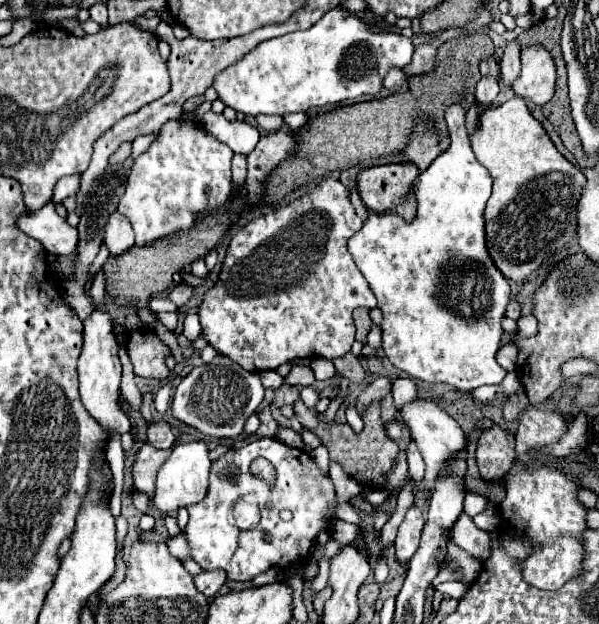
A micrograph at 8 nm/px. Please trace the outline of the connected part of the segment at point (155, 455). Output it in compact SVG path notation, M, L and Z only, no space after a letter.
M145 443L139 449L133 463L133 483L137 491L147 493L147 495L153 493L157 469L163 465L167 455L171 455L171 449L155 449L149 443Z

